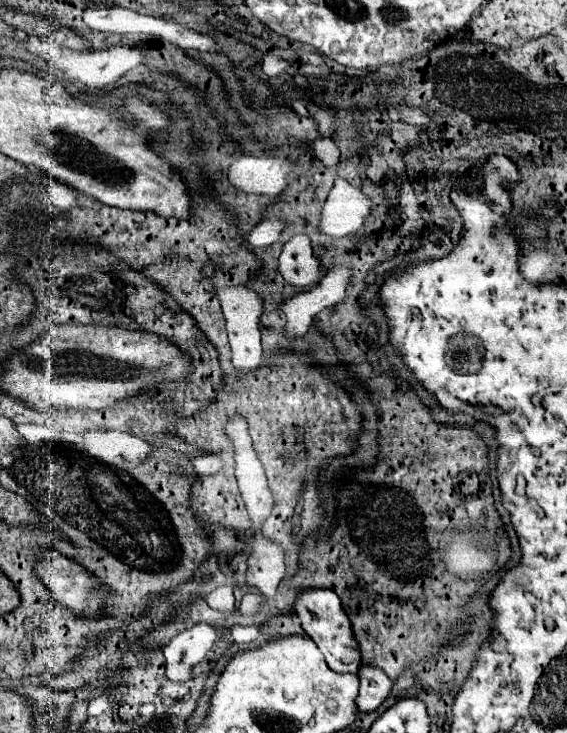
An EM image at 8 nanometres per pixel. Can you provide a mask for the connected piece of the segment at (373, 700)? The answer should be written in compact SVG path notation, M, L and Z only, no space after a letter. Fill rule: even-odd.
M361 665L361 669L357 671L359 675L359 695L357 695L357 709L363 713L375 711L389 695L393 681L377 667L367 667Z

